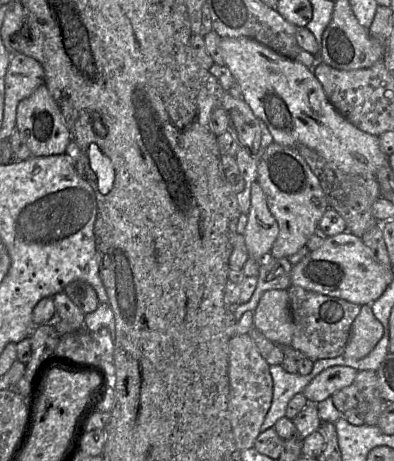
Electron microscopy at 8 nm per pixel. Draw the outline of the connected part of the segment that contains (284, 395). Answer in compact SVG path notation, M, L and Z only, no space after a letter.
M280 364L269 366L269 370L273 381L273 396L270 408L261 425L261 431L273 427L278 419L285 416L290 399L302 392L312 381L312 374L288 373Z

